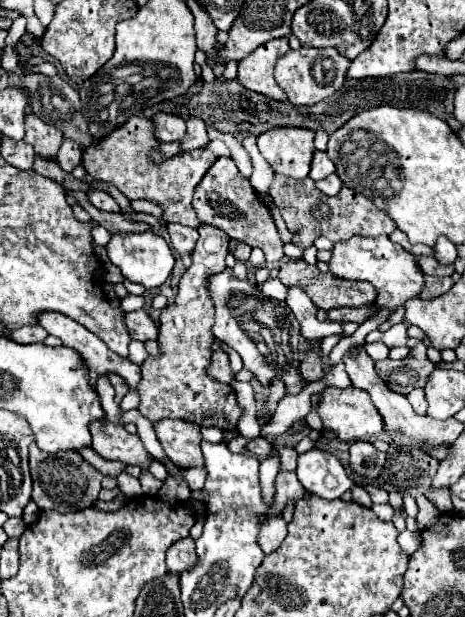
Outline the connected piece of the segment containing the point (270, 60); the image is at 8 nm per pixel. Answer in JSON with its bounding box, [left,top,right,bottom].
[238,38,290,100]

